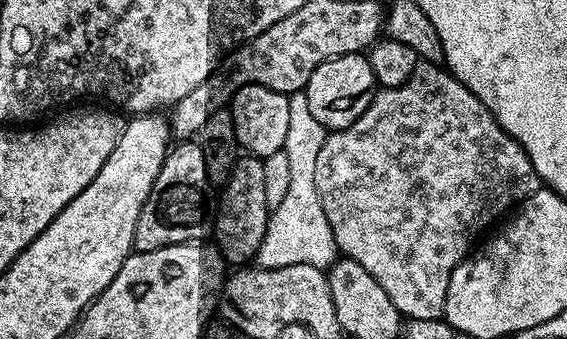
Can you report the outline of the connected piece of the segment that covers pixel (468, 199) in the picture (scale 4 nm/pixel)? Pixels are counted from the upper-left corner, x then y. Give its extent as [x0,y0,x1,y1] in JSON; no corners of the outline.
[315,62,542,320]

